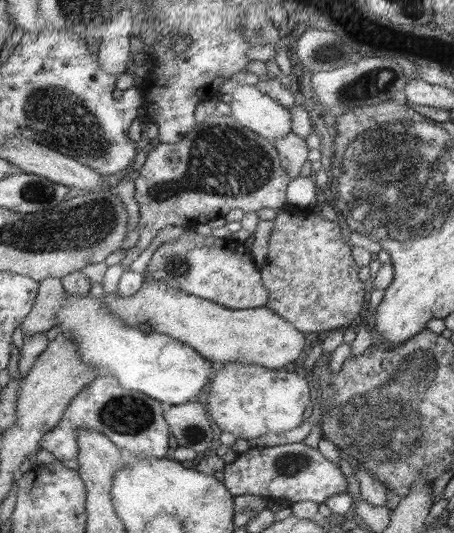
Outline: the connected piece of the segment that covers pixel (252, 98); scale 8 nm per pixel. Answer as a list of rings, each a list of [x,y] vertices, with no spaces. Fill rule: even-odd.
[[[237,85],[227,96],[232,115],[243,128],[272,142],[291,132],[290,112],[254,85]]]

